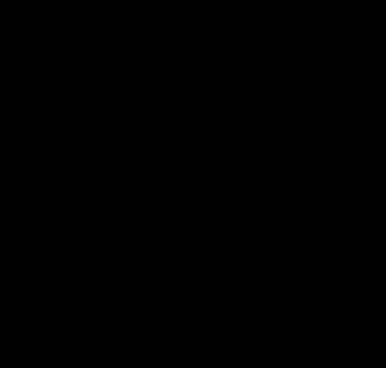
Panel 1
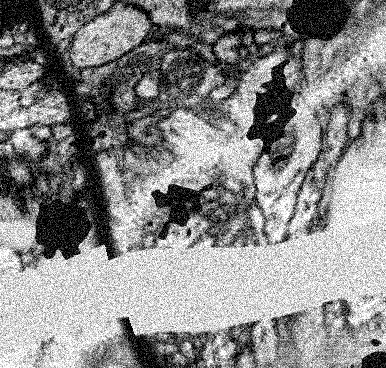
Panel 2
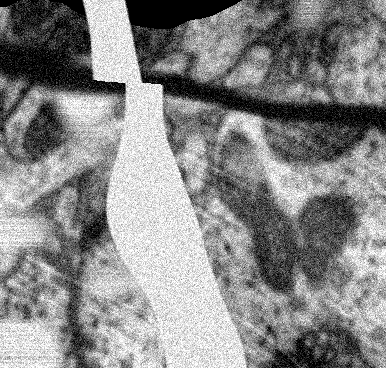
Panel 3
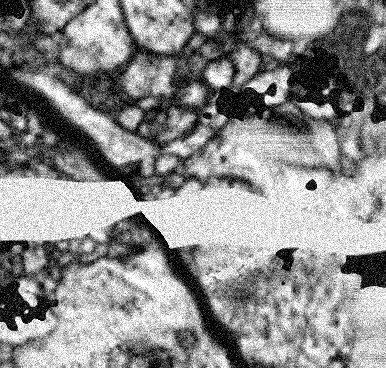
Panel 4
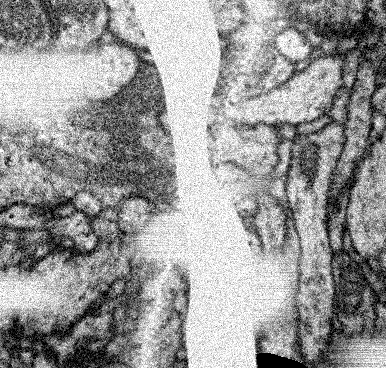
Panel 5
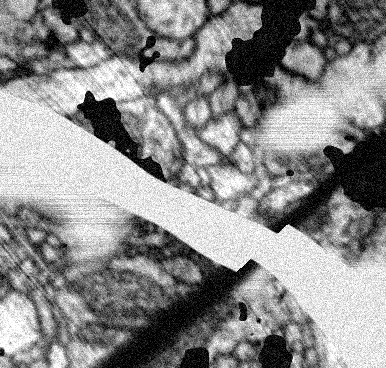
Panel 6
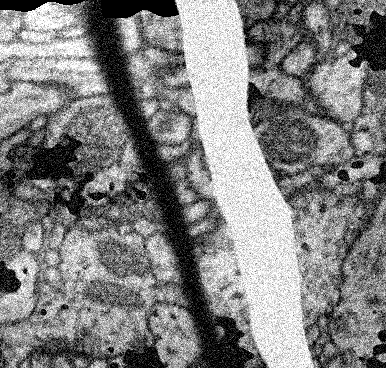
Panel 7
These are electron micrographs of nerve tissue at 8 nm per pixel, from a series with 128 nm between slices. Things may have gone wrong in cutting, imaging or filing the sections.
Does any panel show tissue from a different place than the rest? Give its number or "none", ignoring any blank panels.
3

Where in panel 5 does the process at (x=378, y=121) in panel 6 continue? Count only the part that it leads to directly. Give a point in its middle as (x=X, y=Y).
(x=309, y=94)

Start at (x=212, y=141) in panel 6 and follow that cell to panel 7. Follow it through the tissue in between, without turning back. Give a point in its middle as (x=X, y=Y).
(x=165, y=128)

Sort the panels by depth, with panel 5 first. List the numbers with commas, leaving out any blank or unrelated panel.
5, 2, 4, 7, 6

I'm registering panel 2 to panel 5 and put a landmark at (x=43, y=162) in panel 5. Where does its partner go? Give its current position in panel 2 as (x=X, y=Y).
(x=55, y=102)

